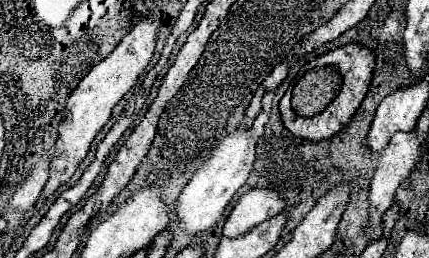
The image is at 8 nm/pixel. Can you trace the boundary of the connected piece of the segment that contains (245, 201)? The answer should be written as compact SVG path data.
M257 187L247 191L233 207L225 227L225 237L239 237L255 225L275 217L285 209L285 199L273 187Z

